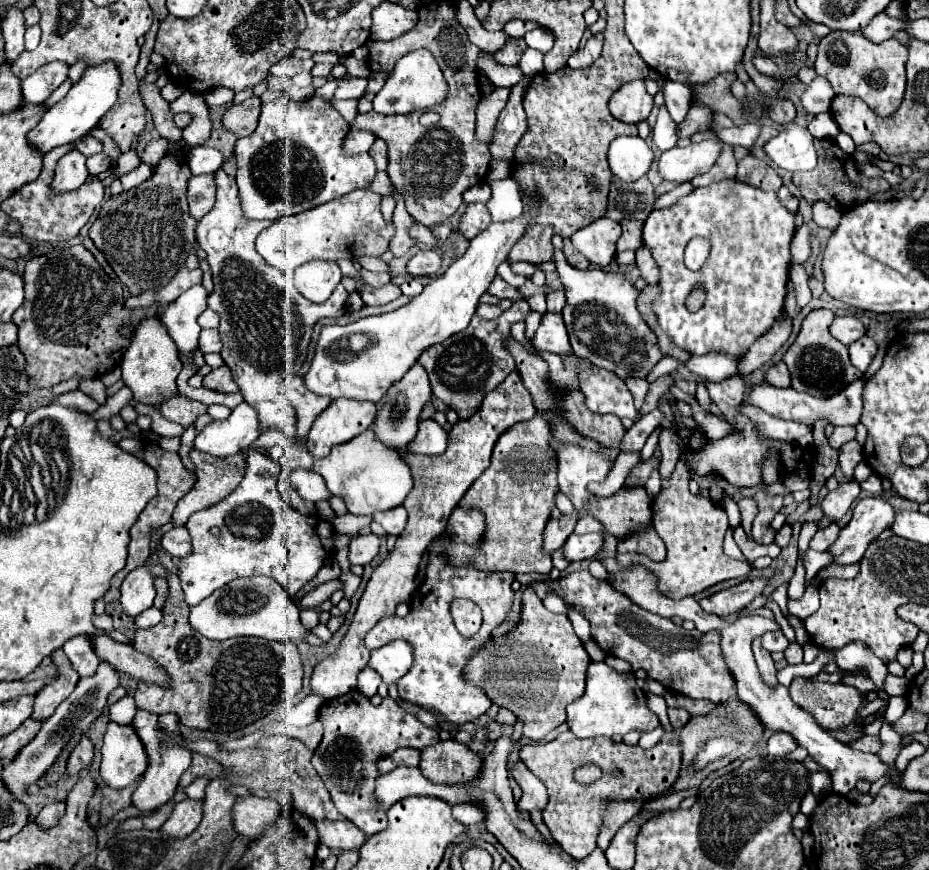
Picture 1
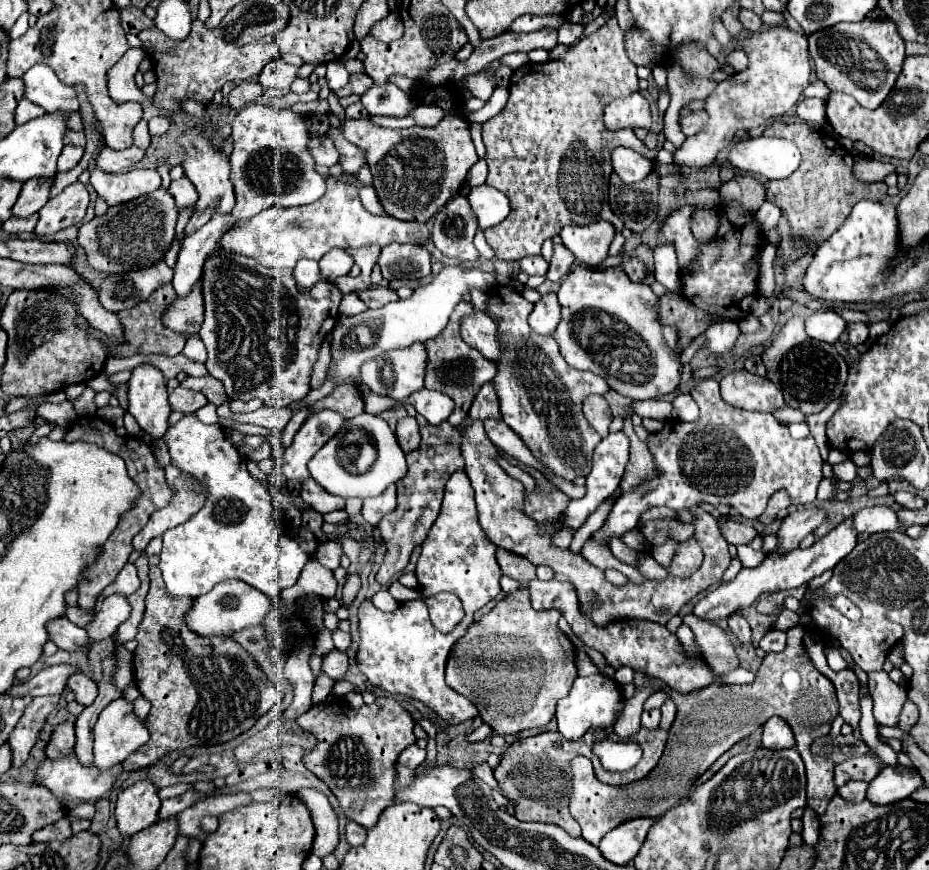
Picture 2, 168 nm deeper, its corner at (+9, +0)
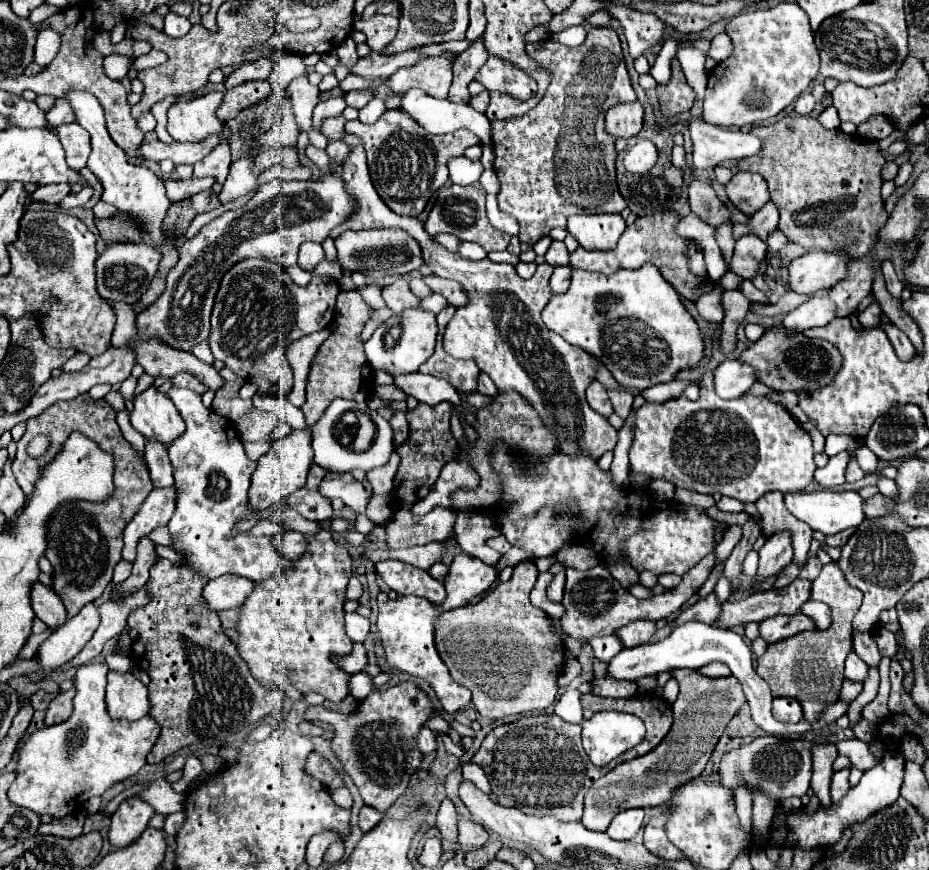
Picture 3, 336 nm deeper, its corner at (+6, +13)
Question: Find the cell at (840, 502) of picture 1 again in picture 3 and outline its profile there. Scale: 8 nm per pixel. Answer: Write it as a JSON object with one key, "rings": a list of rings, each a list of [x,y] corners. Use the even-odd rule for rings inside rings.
{"rings":[[[780,530],[778,534],[772,534],[766,544],[758,550],[760,554],[760,566],[758,566],[758,574],[756,580],[764,580],[768,576],[778,574],[784,566],[788,566],[792,562],[792,538],[790,534],[786,534],[784,530]]]}

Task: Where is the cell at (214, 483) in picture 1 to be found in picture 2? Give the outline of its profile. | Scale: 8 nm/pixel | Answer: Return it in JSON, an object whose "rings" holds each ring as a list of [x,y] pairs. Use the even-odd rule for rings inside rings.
{"rings":[[[167,465],[165,481],[169,489],[173,489],[173,499],[167,503],[167,507],[155,511],[141,533],[133,537],[135,551],[143,551],[153,537],[159,537],[167,529],[185,523],[191,515],[195,515],[195,511],[199,511],[199,507],[203,507],[203,499],[207,497],[207,493],[191,477],[181,475],[181,471],[175,471],[175,467]]]}

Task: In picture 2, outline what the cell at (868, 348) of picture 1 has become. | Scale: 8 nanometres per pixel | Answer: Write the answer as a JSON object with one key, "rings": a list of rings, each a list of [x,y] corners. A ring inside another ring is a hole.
{"rings":[[[851,323],[849,325],[849,343],[861,345],[869,337],[869,327],[865,323]]]}

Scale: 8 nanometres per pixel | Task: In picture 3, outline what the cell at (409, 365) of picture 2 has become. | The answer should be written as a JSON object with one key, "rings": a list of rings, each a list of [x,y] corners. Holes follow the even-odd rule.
{"rings":[[[406,310],[402,316],[390,316],[386,324],[380,324],[372,338],[364,342],[366,360],[374,370],[382,370],[392,378],[418,372],[418,368],[434,354],[436,334],[436,316],[432,312]]]}

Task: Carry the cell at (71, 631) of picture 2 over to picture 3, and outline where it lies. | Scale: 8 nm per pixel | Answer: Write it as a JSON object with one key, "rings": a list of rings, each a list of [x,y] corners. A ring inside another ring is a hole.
{"rings":[[[36,582],[32,590],[32,608],[34,608],[34,614],[50,630],[56,630],[66,622],[66,608],[62,606],[62,600],[40,582]]]}

